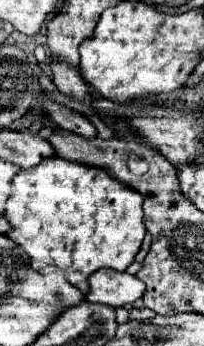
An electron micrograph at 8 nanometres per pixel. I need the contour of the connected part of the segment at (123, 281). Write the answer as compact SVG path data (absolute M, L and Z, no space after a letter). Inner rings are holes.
M100 269L90 277L88 301L102 303L108 307L124 307L140 299L146 291L146 285L130 273L114 273L112 269Z

